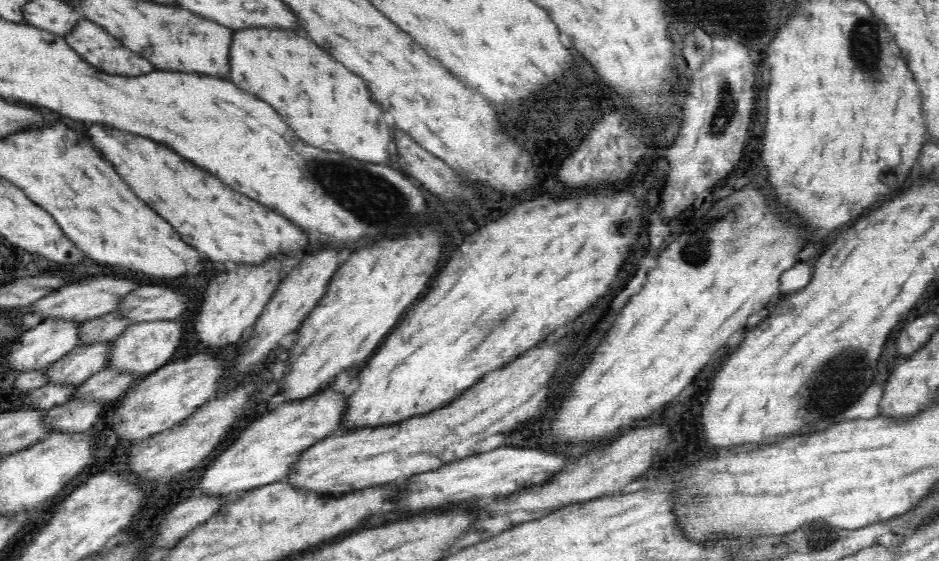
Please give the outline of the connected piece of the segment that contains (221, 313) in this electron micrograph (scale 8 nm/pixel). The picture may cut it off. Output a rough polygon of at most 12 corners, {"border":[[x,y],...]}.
{"border":[[281,261],[226,264],[202,294],[194,340],[228,350],[280,284]]}

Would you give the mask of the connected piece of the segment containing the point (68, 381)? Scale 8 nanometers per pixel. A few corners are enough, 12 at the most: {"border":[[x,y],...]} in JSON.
{"border":[[109,342],[76,345],[43,372],[69,390],[104,369]]}

